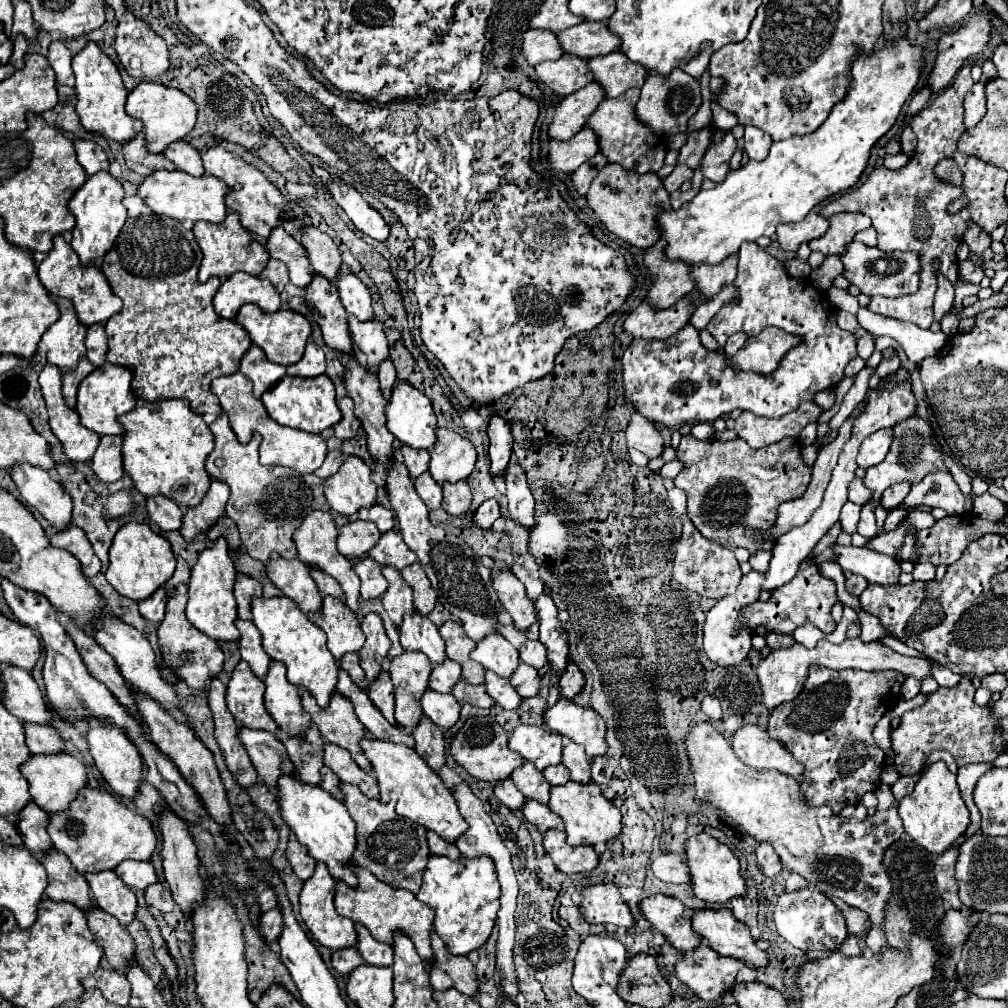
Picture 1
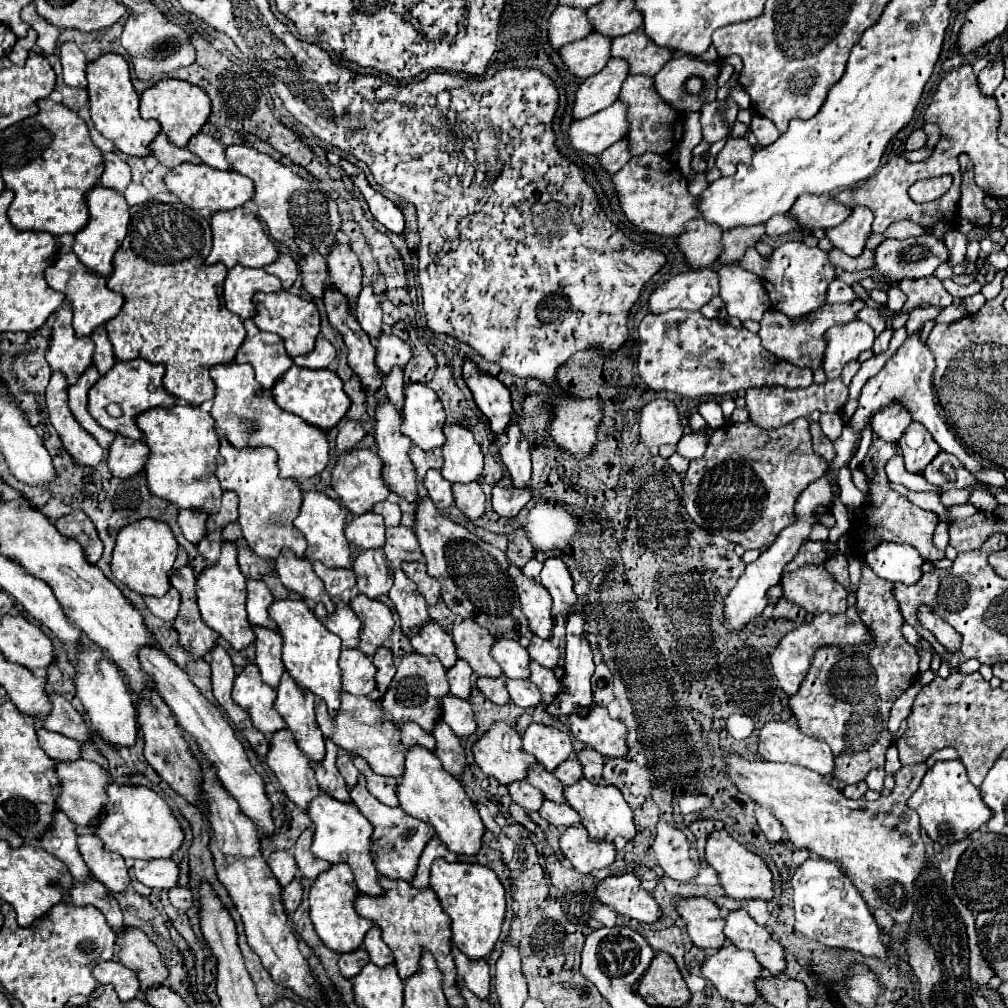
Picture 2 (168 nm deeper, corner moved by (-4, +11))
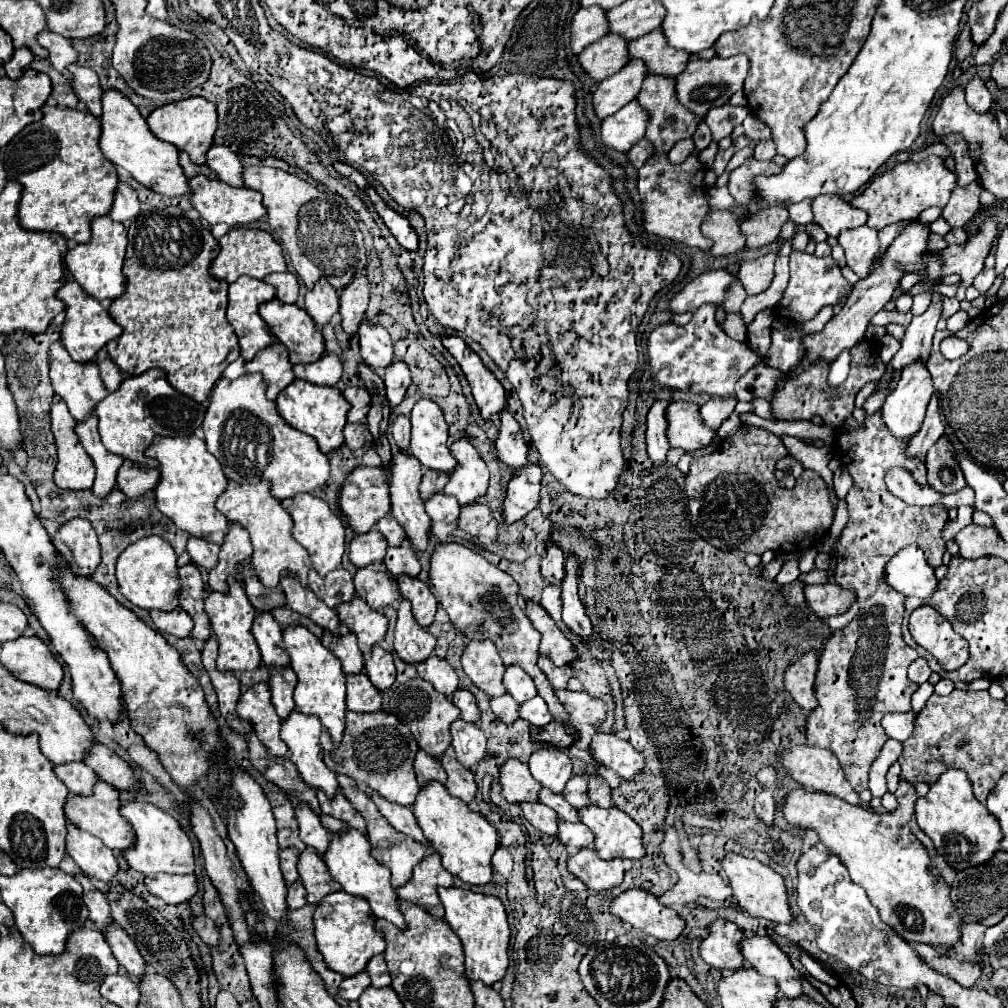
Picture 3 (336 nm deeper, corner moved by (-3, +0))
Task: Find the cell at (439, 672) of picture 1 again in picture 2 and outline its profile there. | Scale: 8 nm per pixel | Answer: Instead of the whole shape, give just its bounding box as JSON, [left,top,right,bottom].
[447,659,472,699]

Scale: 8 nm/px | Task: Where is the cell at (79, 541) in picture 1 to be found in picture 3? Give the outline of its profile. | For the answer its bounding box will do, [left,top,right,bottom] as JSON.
[52,518,100,576]

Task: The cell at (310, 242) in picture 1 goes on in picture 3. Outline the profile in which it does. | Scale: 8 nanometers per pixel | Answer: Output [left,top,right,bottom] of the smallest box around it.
[340,276,370,334]

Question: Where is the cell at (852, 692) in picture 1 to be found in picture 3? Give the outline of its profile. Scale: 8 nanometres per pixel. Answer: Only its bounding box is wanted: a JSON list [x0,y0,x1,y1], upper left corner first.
[806,412,948,792]

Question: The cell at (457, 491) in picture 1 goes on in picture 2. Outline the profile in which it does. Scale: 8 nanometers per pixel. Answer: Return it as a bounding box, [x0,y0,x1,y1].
[453,483,485,519]

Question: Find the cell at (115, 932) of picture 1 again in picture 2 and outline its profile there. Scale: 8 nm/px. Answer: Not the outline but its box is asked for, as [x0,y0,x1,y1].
[117,929,169,995]

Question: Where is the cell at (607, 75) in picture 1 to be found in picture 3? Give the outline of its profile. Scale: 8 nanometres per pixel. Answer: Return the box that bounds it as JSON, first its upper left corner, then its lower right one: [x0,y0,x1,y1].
[628,30,690,78]

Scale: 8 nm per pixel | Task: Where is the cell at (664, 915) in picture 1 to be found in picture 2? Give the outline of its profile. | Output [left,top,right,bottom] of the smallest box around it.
[677,897,725,949]

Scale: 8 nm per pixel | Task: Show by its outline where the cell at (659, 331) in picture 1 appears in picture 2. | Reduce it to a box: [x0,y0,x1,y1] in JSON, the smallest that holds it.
[649,269,719,313]

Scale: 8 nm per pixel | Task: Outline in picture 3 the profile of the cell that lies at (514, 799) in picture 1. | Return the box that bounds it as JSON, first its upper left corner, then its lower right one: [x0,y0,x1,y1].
[520,802,556,836]

